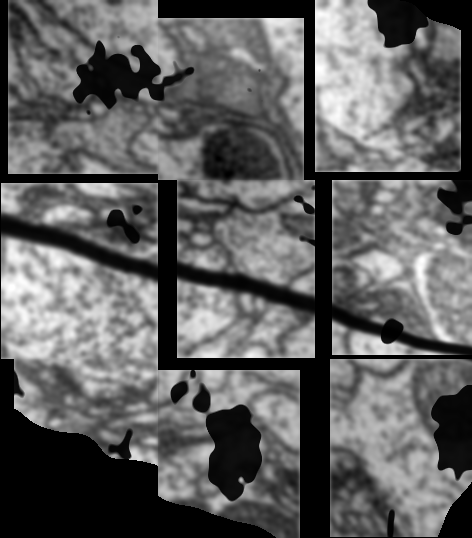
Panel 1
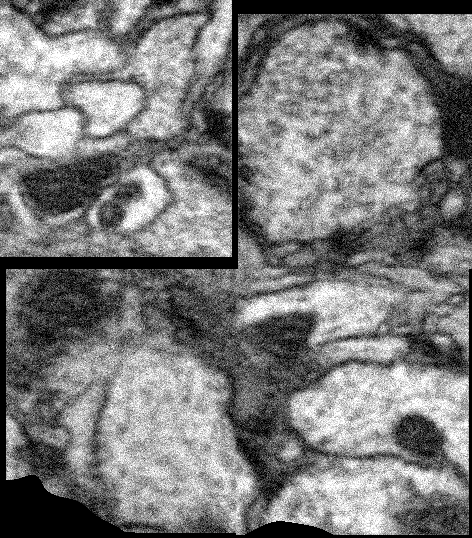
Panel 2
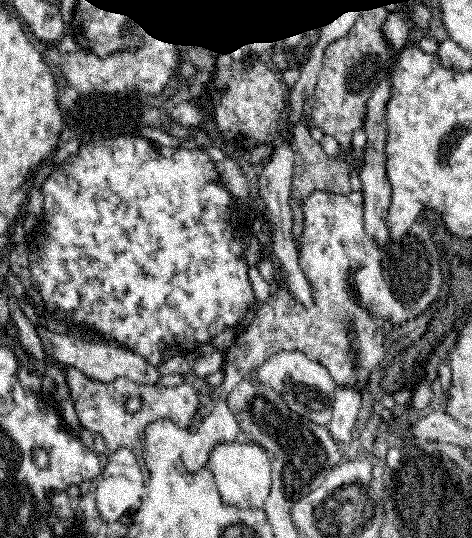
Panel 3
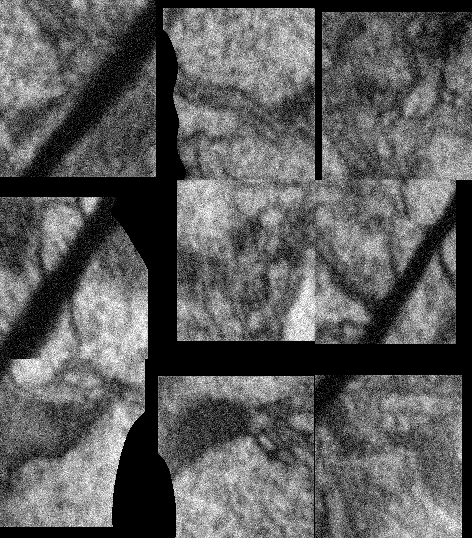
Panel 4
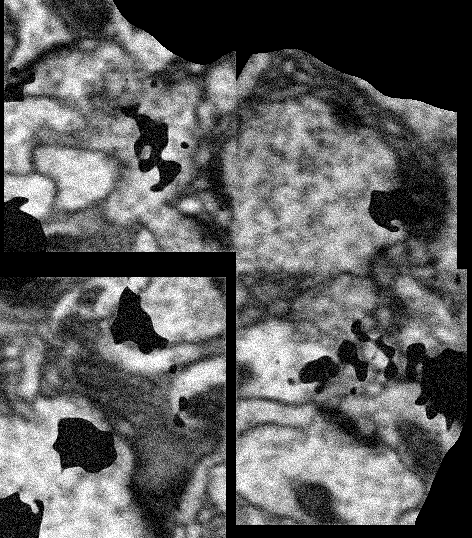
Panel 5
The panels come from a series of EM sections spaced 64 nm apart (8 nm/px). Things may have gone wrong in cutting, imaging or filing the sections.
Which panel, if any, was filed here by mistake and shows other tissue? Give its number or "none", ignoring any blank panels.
none

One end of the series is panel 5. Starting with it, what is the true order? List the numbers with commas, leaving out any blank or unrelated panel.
5, 4, 2, 3, 1

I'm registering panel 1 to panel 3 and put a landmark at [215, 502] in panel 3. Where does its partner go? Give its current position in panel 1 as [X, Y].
[393, 390]

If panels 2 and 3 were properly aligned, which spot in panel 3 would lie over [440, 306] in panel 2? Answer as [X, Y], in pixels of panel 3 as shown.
[325, 145]

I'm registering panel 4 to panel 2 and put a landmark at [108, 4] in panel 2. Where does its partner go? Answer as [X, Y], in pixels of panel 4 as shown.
[352, 225]

